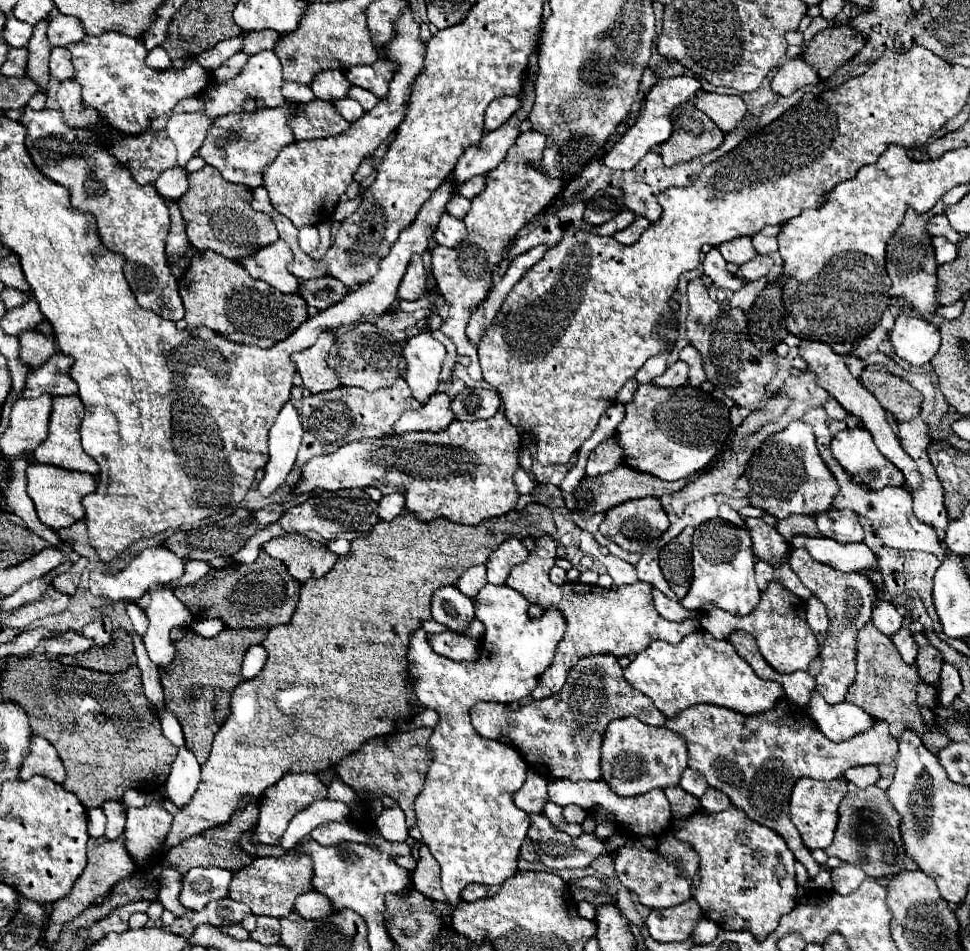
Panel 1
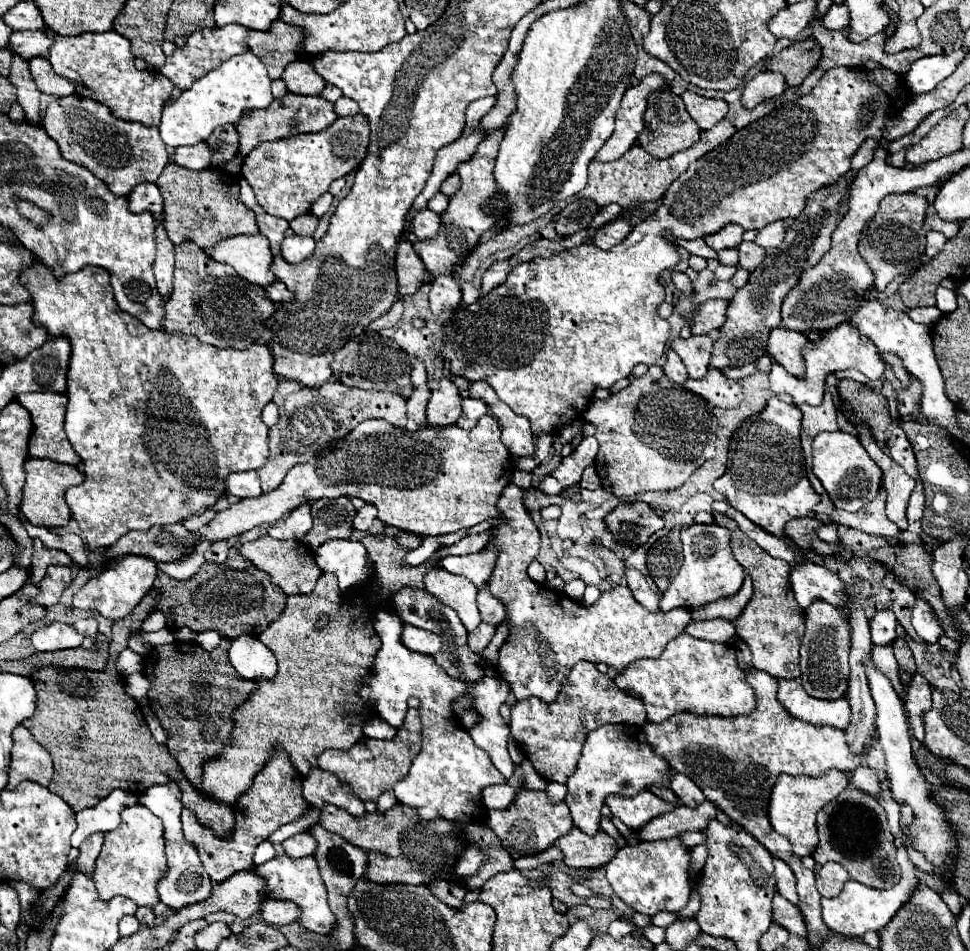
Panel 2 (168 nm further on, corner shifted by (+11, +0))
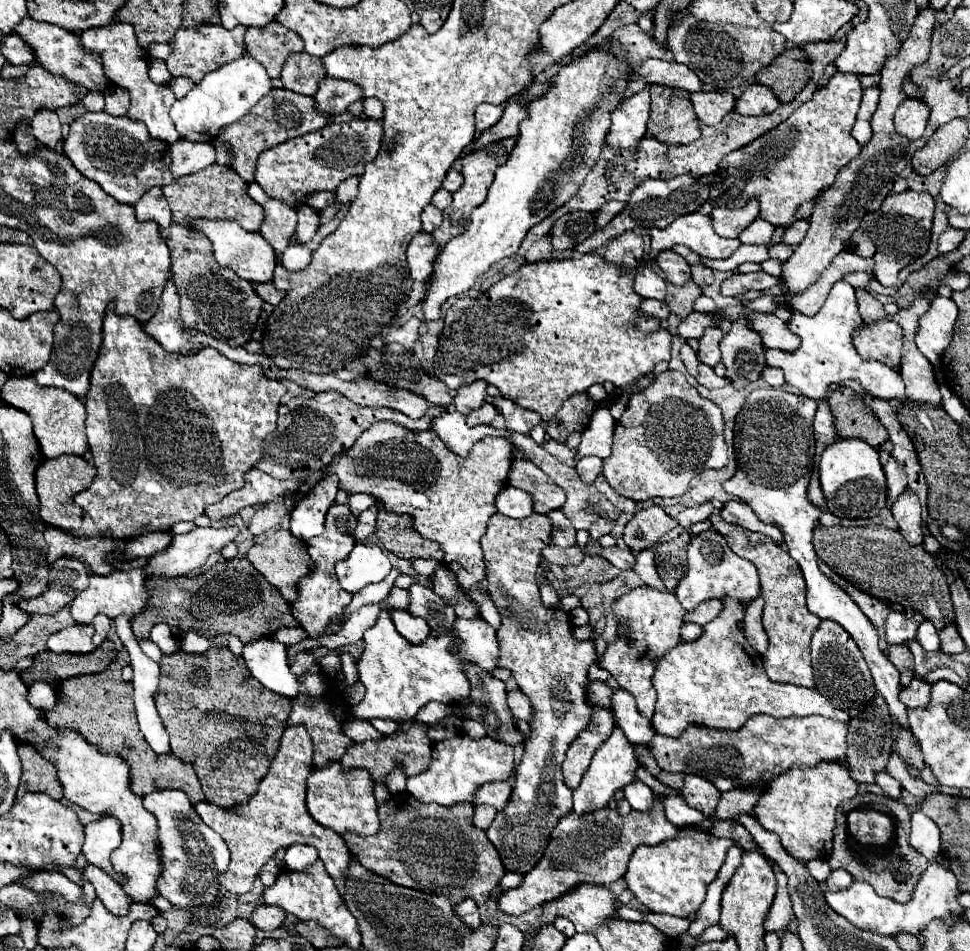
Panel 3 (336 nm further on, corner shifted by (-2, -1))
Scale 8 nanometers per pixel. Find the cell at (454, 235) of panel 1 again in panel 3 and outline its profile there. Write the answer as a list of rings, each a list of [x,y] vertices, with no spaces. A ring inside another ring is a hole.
[[[433,204],[425,206],[425,210],[421,212],[421,222],[423,222],[423,230],[425,230],[425,232],[437,230],[439,224],[441,224],[441,220],[443,220],[441,210],[439,210],[437,206],[433,206]]]

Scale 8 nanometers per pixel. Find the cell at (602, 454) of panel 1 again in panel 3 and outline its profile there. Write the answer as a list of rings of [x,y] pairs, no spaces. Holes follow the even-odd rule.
[[[513,460],[511,474],[507,474],[507,480],[511,486],[521,488],[533,496],[533,510],[537,514],[559,510],[567,500],[565,492],[531,460]]]

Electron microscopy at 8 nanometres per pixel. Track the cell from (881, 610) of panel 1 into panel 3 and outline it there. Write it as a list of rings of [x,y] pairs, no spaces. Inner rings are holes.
[[[891,612],[885,626],[887,630],[885,638],[889,644],[905,644],[909,640],[915,640],[917,628],[919,628],[919,622],[915,622],[913,618],[905,618],[899,612]]]

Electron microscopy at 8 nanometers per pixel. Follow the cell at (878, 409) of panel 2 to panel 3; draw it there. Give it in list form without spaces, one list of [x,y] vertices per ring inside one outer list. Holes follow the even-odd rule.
[[[839,388],[827,396],[835,428],[839,438],[857,438],[867,440],[869,446],[873,446],[877,452],[891,452],[893,444],[889,440],[887,430],[875,422],[875,416],[869,408],[865,408],[859,394],[855,394],[851,388]]]

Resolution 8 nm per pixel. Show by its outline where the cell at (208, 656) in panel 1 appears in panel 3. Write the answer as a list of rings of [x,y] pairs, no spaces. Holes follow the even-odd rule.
[[[211,648],[203,654],[189,654],[177,650],[161,658],[161,682],[155,694],[155,706],[163,726],[171,738],[171,752],[183,762],[191,764],[207,802],[217,806],[237,806],[257,790],[261,778],[267,774],[287,726],[293,700],[259,686],[247,670],[243,658],[237,658],[227,648]]]

